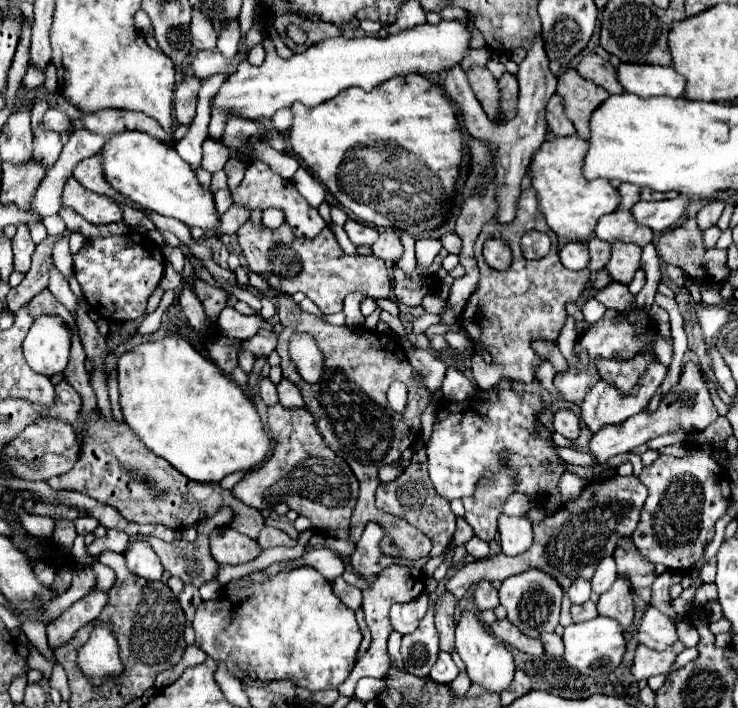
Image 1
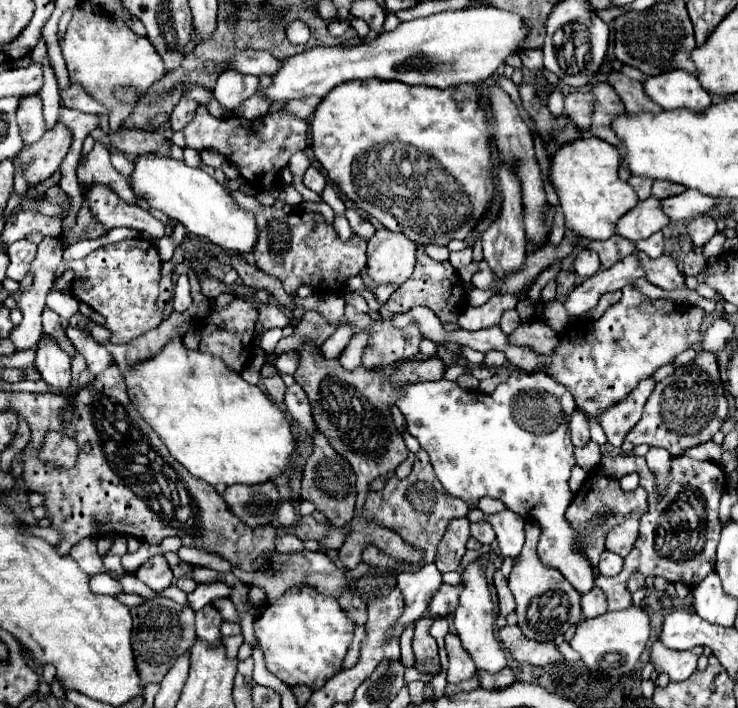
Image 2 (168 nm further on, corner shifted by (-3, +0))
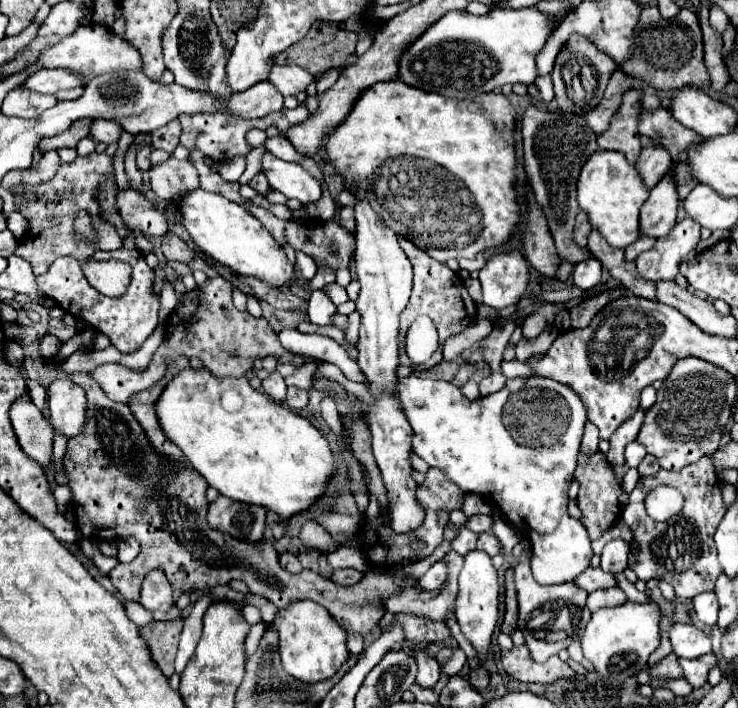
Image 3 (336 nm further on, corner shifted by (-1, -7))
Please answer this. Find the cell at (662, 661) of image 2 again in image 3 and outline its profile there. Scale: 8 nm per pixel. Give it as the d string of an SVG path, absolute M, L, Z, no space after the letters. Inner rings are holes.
M710 653L710 655L702 655L702 657L698 657L698 659L680 659L680 665L682 665L682 669L684 669L686 681L688 681L694 689L700 689L700 687L706 685L710 669L718 665L718 657L716 657L714 653Z

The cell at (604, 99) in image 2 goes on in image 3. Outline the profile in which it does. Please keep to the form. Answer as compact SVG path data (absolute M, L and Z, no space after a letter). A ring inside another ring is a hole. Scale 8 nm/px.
M628 91L622 107L612 117L612 123L604 135L598 137L598 147L604 151L620 151L630 163L636 163L642 145L638 143L638 111L642 103L642 91Z

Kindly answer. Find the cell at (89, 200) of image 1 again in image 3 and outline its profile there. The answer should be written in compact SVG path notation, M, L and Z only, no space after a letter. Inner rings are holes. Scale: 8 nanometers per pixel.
M128 189L118 191L118 211L128 229L138 229L150 237L162 237L168 231L168 217L158 205L146 199L142 193Z

